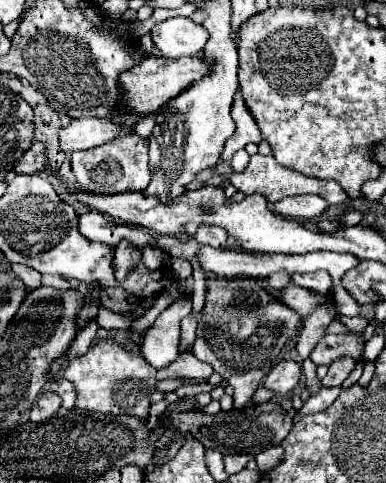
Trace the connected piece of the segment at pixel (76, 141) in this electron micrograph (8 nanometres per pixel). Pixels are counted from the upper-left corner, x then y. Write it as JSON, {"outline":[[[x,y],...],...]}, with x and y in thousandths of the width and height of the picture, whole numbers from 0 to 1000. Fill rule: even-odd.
{"outline":[[[210,242],[189,246],[179,263],[153,271],[153,292],[158,308],[179,321],[189,313],[288,296],[329,275],[345,275],[345,267],[329,267],[329,259],[298,259],[293,251],[256,251],[246,242]]]}

